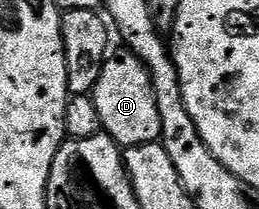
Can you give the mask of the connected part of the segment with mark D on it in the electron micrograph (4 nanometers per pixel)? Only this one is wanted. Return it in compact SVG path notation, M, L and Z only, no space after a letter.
M128 51L120 52L114 52L105 58L99 83L95 83L91 94L95 111L99 111L102 130L122 147L160 142L159 103L155 103L151 75L135 54Z

